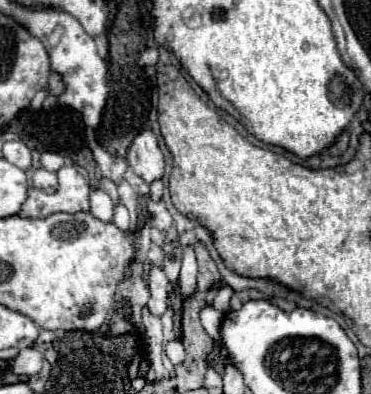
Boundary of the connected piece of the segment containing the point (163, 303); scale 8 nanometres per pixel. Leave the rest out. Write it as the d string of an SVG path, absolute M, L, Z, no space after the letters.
M151 266L149 270L148 288L150 291L147 307L151 314L162 316L167 310L167 276L161 268Z

